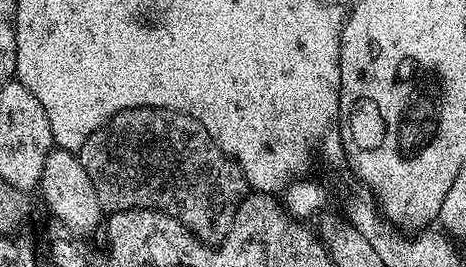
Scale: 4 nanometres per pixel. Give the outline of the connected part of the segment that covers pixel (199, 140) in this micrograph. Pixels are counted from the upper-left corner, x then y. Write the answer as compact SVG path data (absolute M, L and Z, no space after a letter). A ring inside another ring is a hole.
M129 109L123 113L118 113L115 117L96 130L88 140L82 144L82 148L77 150L80 163L84 171L88 171L88 179L92 179L92 187L96 187L96 195L100 199L103 210L107 214L119 213L125 209L155 209L161 213L166 213L170 217L175 217L184 227L188 227L194 236L206 242L211 247L221 246L226 236L234 228L234 220L238 214L238 208L243 199L248 195L246 176L242 174L242 168L217 143L208 135L208 131L198 121L194 121L188 115L168 111L167 109Z

